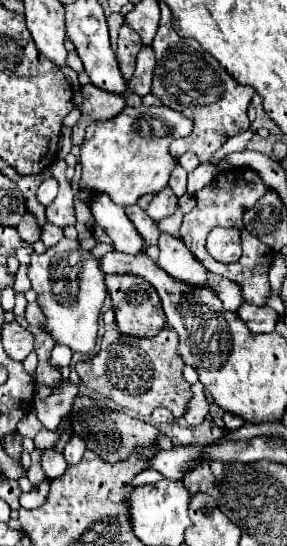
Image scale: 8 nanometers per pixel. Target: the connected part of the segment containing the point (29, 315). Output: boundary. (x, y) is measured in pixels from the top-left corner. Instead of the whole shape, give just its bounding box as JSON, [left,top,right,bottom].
[25,303,43,327]

